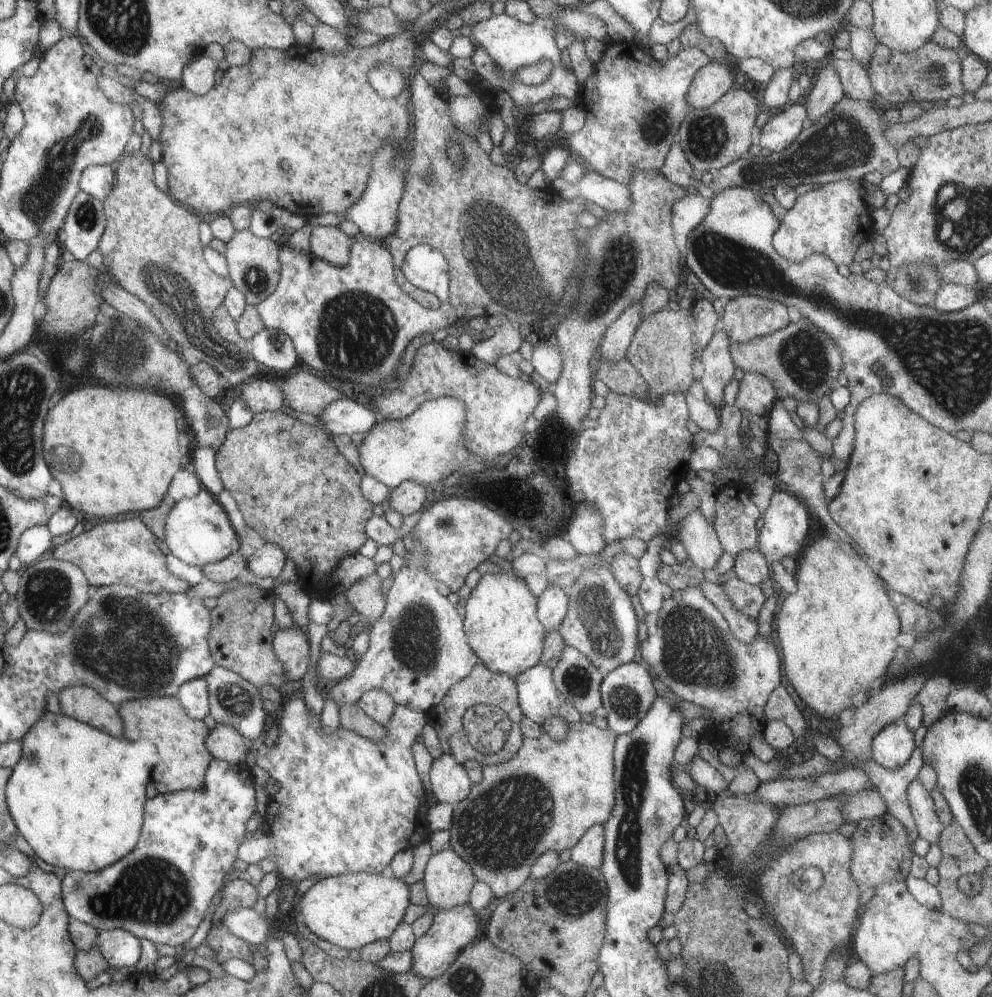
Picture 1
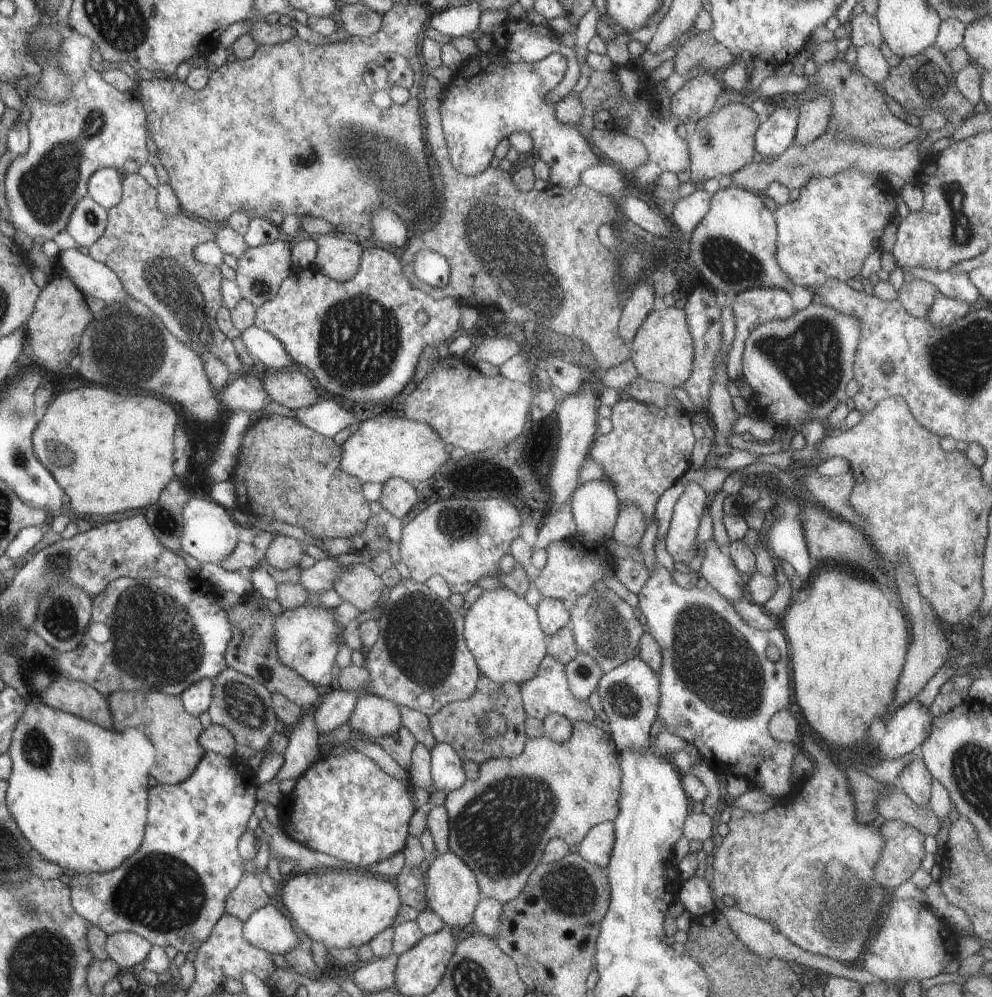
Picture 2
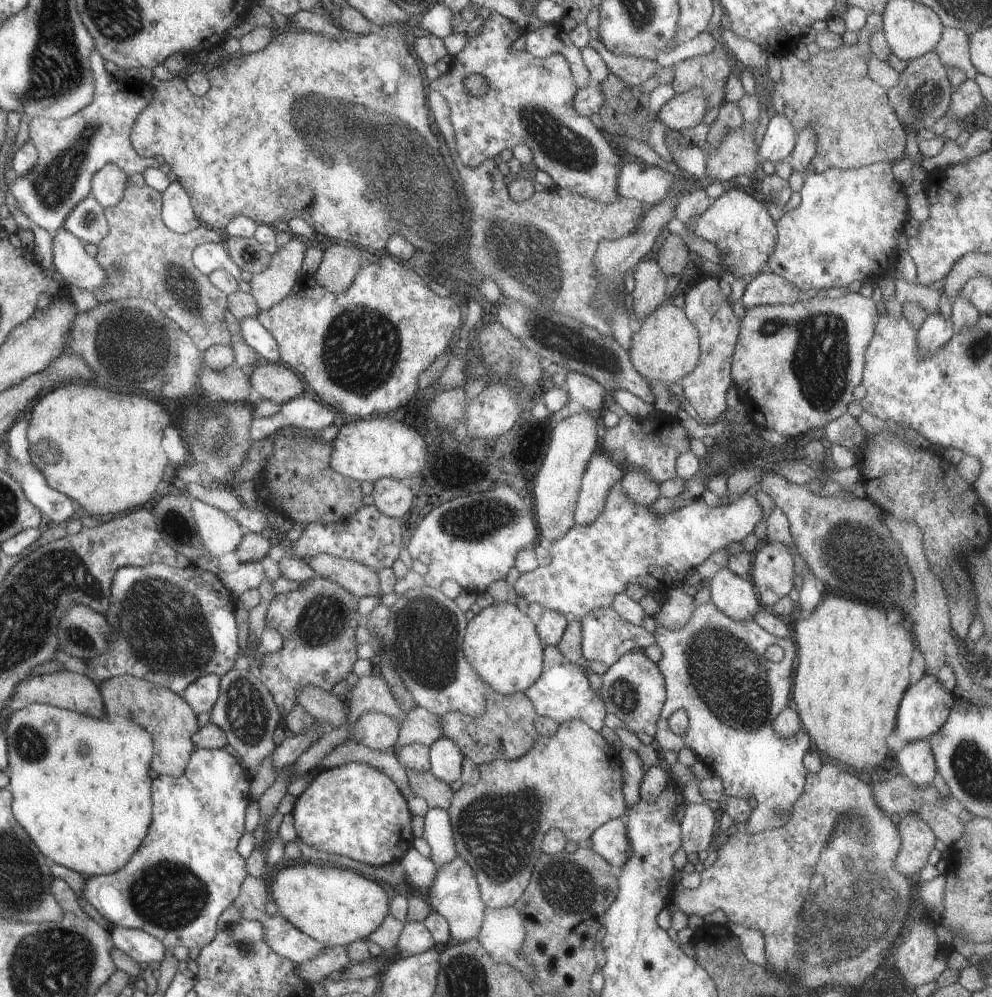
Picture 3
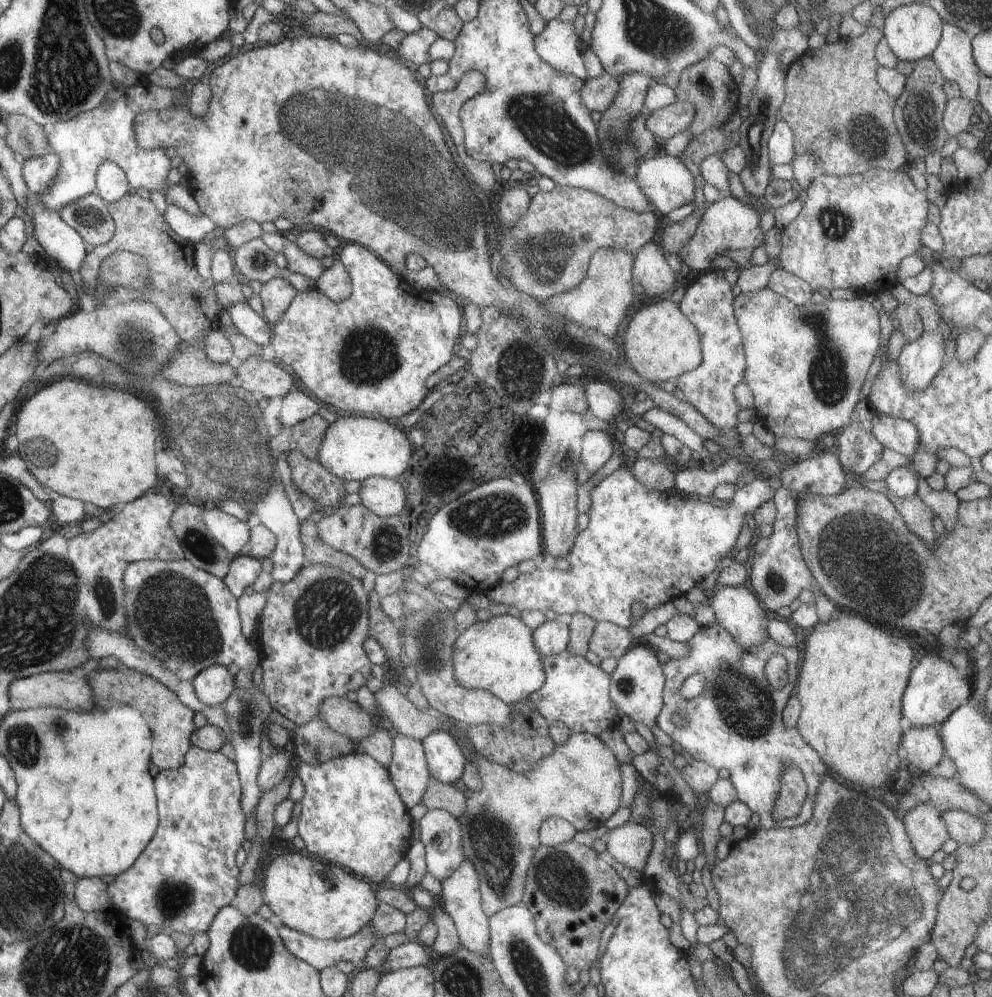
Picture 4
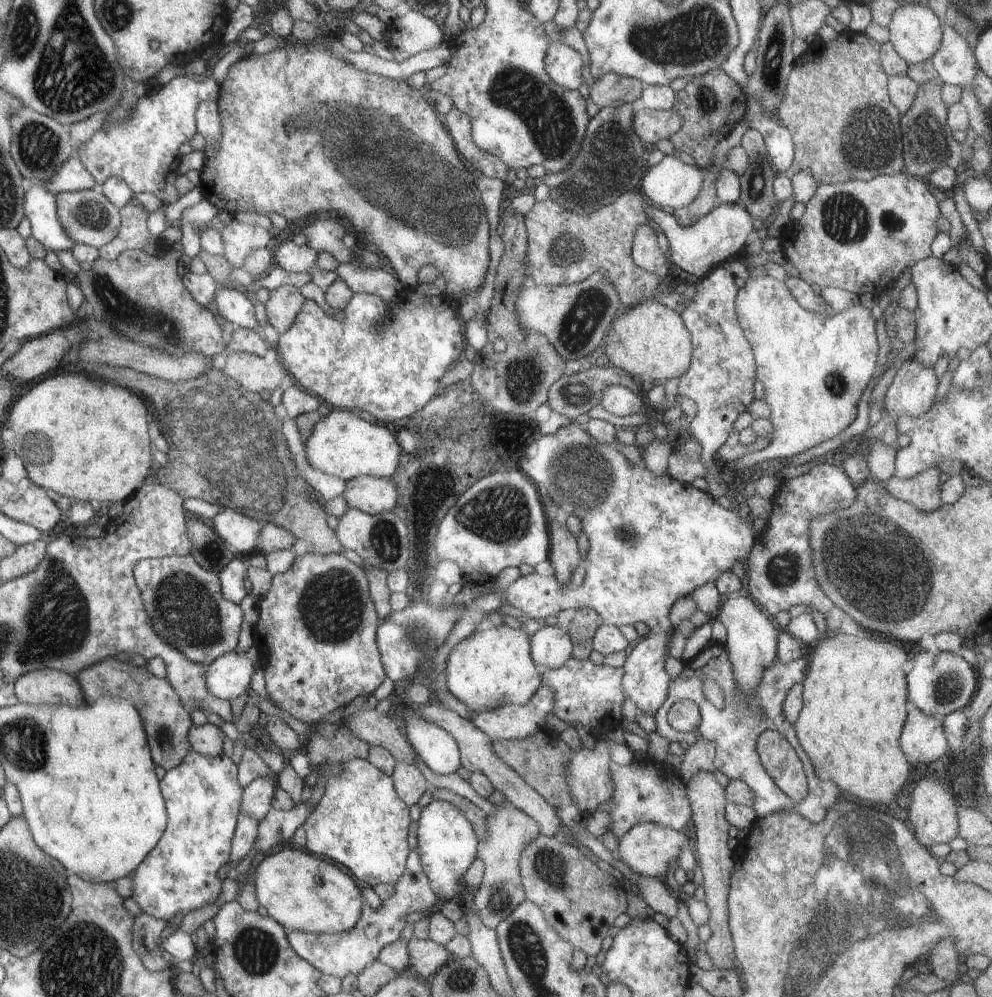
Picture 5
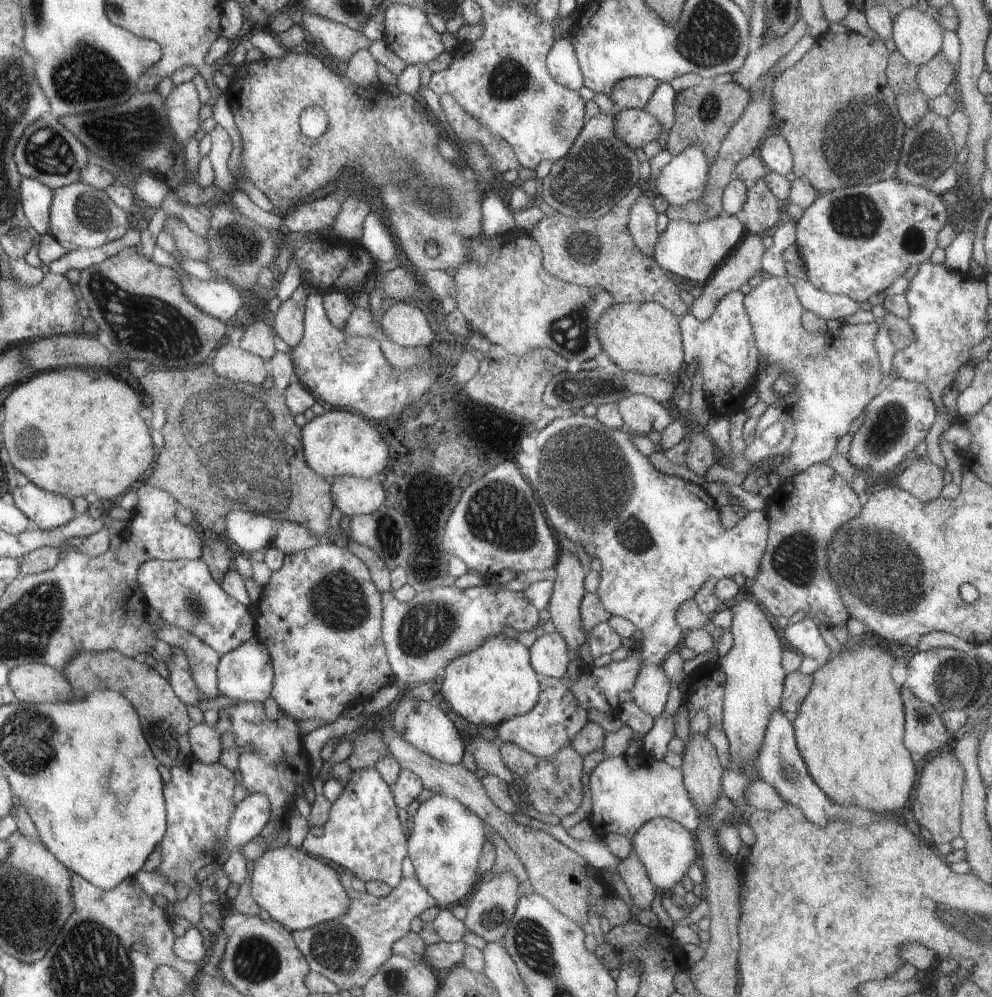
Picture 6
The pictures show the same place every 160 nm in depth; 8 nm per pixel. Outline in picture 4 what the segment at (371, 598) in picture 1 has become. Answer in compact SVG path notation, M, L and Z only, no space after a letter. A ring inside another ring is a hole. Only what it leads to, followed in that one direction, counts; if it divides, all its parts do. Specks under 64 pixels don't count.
M303 520L300 524L301 542L303 545L303 552L306 559L311 564L322 564L322 566L332 566L332 568L340 568L342 572L348 572L363 580L367 573L367 568L362 563L355 560L352 556L344 554L338 550L334 550L328 544L324 544L318 538L318 528L316 522L312 520Z

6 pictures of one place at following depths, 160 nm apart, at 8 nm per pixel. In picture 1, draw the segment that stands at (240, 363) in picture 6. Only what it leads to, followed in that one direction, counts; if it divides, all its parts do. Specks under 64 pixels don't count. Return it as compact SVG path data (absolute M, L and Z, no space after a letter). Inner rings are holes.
M306 370L292 374L286 381L279 380L278 384L284 394L284 405L299 413L318 417L328 406L340 400L336 388Z

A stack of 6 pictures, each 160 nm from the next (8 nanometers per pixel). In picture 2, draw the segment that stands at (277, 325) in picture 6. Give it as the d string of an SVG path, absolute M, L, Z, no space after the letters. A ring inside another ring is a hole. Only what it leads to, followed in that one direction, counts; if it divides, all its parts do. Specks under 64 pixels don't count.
M277 239L269 244L249 247L244 252L244 256L238 258L235 284L238 286L243 299L248 300L250 304L258 308L268 302L268 300L274 299L274 296L279 292L282 282L290 276L294 269L287 239Z

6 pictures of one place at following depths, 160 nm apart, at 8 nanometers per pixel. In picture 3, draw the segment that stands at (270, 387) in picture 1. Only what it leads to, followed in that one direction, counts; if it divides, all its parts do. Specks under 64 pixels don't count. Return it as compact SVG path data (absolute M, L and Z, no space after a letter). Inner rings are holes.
M207 366L200 370L200 388L207 399L220 402L246 402L252 388L249 370L230 367L214 372Z

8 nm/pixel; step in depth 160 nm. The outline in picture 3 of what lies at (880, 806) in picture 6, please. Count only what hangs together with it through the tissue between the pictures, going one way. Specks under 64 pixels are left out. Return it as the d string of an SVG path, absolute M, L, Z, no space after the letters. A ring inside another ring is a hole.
M827 591L820 604L794 622L793 641L797 648L796 676L792 700L804 732L814 740L824 756L852 766L856 772L882 766L888 757L888 736L896 729L897 711L910 687L909 666L914 654L912 624L909 616L888 614L877 603L848 598L840 592Z

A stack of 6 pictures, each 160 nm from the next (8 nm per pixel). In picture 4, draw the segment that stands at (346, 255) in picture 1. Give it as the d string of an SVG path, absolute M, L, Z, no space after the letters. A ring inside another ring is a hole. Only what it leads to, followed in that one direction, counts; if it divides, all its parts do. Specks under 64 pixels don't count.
M338 256L334 264L322 272L316 280L317 291L327 295L333 302L341 302L350 298L352 293L351 279Z

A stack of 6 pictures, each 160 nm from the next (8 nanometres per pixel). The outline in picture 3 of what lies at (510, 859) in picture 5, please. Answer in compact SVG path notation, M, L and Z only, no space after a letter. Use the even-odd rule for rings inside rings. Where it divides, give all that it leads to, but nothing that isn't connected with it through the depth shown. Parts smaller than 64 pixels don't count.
M417 705L402 720L398 740L396 740L392 753L398 752L400 748L404 748L408 744L420 743L424 746L432 746L442 737L440 726L442 726L440 716L434 716L426 708L420 708ZM568 720L567 722L560 723L558 730L554 732L553 736L538 738L536 744L526 752L525 756L518 758L518 760L492 760L492 762L485 766L480 765L479 770L481 777L476 784L464 784L459 790L453 793L448 812L450 812L452 826L455 830L456 850L459 852L459 856L464 858L466 862L474 868L475 875L478 876L479 887L482 888L482 899L486 904L486 908L512 908L514 902L522 897L524 890L526 890L530 883L529 878L532 878L534 864L537 862L540 851L540 844L542 844L542 840L544 840L544 836L546 836L548 830L562 830L572 848L588 845L590 836L592 836L592 832L596 830L596 828L600 828L600 826L606 824L606 822L622 819L622 816L624 816L627 810L623 792L623 774L619 751L610 746L610 744L608 744L598 732L590 728L588 724L580 720Z

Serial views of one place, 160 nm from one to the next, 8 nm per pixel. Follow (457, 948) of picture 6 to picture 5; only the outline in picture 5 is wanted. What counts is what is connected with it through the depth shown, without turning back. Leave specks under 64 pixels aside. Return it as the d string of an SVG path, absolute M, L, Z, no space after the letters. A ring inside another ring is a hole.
M415 936L407 944L410 957L410 972L421 978L430 978L437 970L452 960L444 945L432 939L417 939Z

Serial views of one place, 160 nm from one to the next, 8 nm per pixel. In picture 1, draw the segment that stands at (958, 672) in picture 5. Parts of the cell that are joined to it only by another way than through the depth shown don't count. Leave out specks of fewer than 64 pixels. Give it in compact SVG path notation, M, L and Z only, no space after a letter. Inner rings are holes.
M904 718L886 726L872 742L872 758L888 770L906 766L916 749L914 734L910 732Z

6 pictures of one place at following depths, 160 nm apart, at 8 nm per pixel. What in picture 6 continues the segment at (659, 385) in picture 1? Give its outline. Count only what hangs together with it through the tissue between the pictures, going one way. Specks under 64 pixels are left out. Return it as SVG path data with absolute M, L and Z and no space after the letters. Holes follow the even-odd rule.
M653 302L614 303L597 322L602 350L622 370L647 375L679 374L685 360L683 338L676 318L669 310Z

